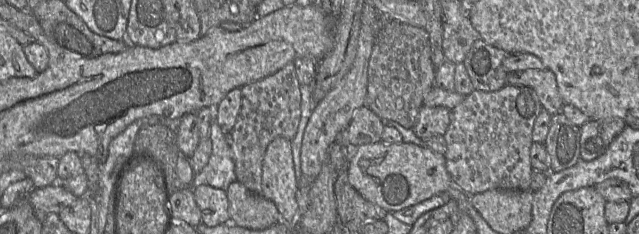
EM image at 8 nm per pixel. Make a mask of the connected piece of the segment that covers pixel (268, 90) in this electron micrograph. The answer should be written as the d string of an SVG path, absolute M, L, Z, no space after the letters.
M293 62L276 73L241 88L241 108L228 134L237 181L250 192L261 194L262 162L270 142L277 137L290 141L296 135L301 116L301 95Z

